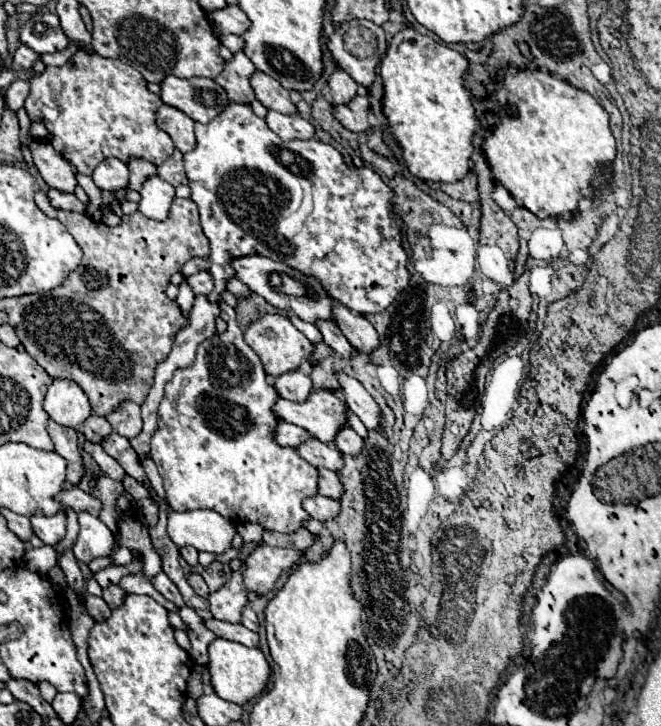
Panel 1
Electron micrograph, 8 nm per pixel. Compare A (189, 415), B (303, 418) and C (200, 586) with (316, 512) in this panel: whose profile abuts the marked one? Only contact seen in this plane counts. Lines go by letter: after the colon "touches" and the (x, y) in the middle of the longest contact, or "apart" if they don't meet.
A: touches (303, 506)
B: apart
C: apart

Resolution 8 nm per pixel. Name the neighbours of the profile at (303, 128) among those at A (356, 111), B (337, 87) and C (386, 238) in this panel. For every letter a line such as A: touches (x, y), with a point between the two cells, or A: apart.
A: apart
B: apart
C: touches (281, 137)

